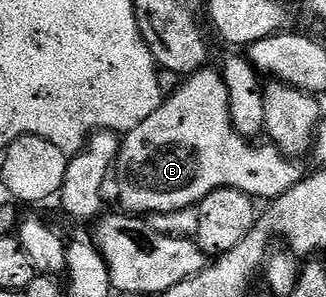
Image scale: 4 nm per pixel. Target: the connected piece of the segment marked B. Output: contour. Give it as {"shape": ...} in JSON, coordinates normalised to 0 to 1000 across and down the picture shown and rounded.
{"shape":[[[626,229],[583,253],[543,303],[509,320],[457,404],[433,404],[420,431],[374,455],[347,562],[347,626],[353,613],[353,653],[365,663],[362,704],[402,727],[518,721],[607,697],[629,660],[669,640],[736,640],[776,673],[840,673],[859,653],[887,646],[887,633],[899,633],[936,593],[920,549],[865,519],[847,492],[782,488],[794,485],[745,465],[709,428],[702,310],[684,279],[681,246],[669,232]]]}

